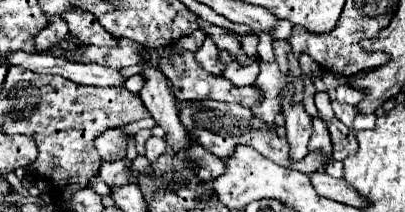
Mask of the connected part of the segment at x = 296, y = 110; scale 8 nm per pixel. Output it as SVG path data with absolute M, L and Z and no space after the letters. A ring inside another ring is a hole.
M288 84L288 92L282 104L282 114L286 118L286 140L290 142L290 160L298 162L308 154L308 140L312 134L312 118L304 112L302 104L290 104L292 84Z

